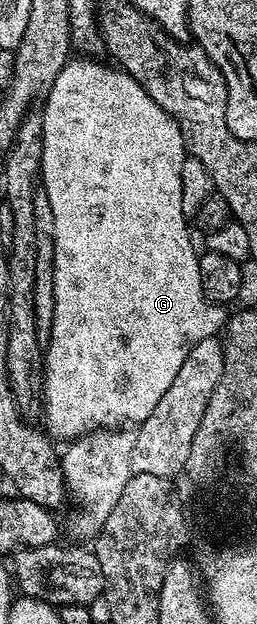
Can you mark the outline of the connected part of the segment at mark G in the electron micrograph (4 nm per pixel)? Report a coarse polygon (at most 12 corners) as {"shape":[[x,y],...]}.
{"shape":[[91,56],[48,91],[52,439],[157,408],[209,312],[181,128]]}

